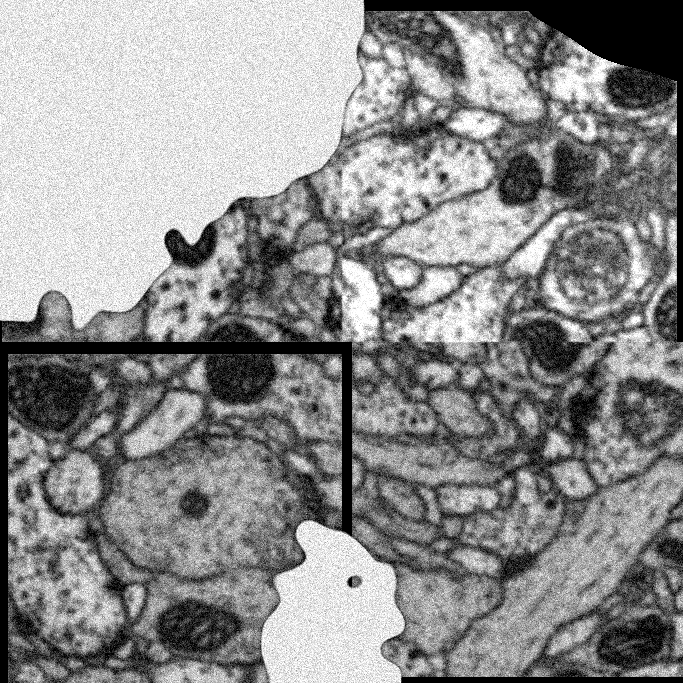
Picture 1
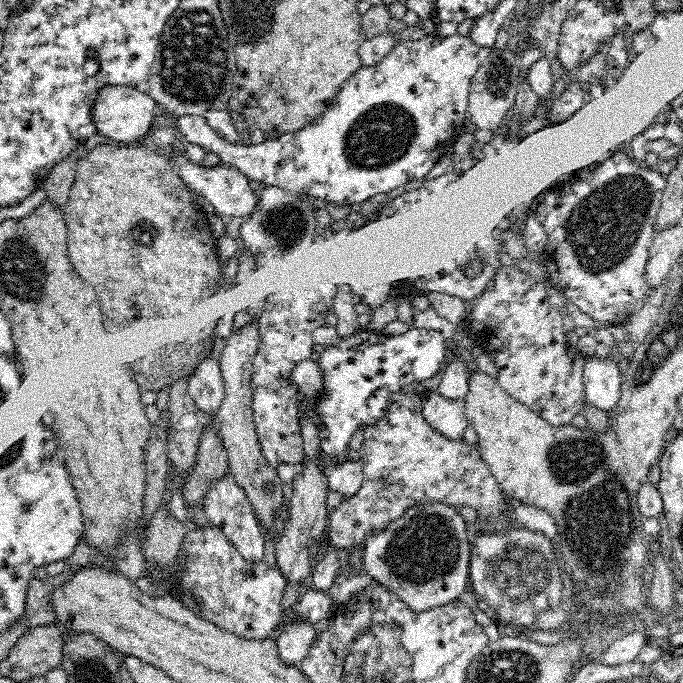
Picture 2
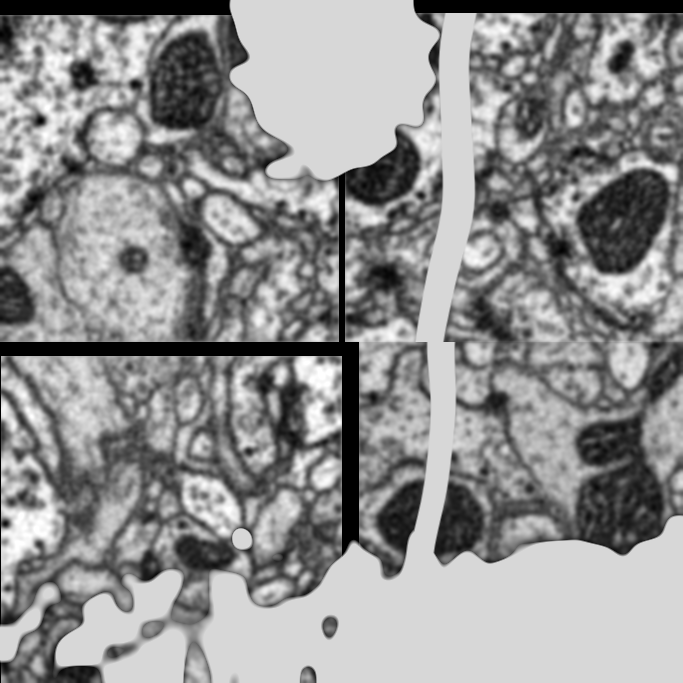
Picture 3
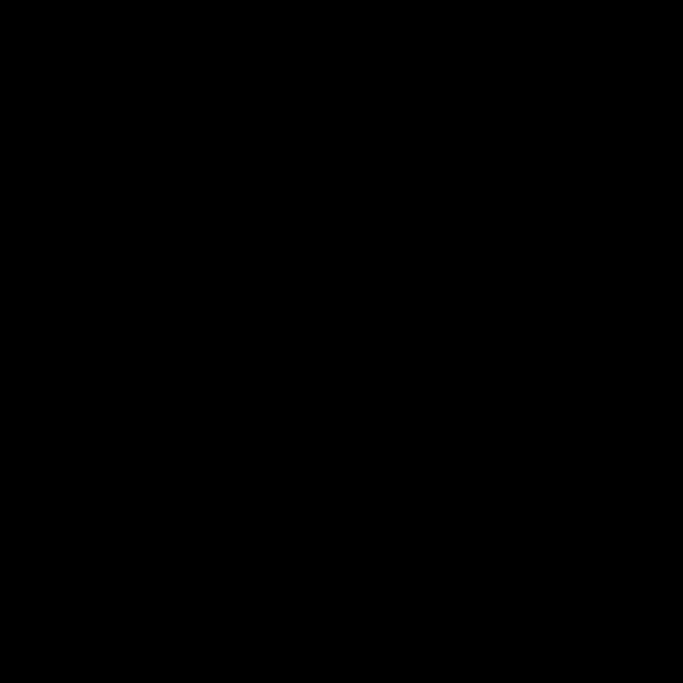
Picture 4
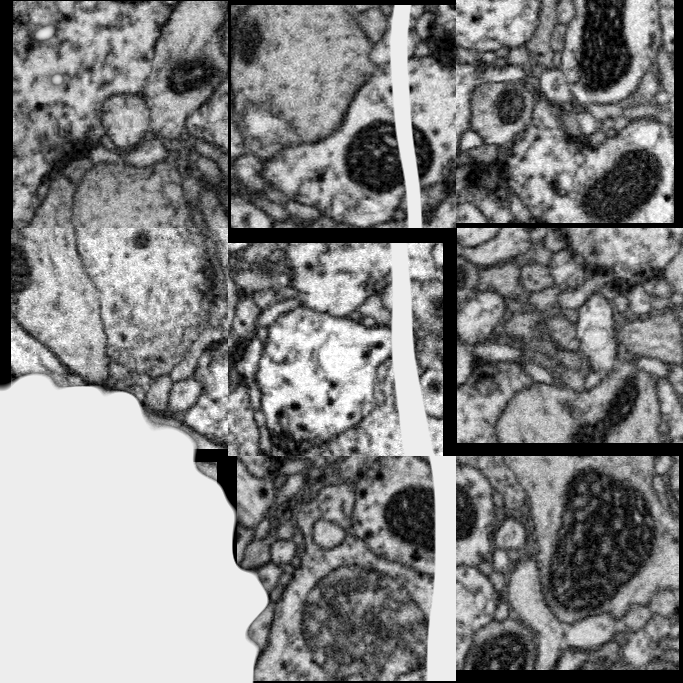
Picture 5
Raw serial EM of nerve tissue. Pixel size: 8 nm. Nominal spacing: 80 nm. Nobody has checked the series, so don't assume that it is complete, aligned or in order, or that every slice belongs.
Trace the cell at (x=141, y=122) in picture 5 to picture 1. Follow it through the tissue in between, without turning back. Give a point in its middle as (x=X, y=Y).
(x=73, y=484)

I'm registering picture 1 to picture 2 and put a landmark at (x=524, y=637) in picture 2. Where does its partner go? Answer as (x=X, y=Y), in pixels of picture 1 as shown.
(x=651, y=286)

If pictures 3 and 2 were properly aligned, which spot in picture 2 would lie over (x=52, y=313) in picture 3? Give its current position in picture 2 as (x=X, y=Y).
(x=61, y=283)

